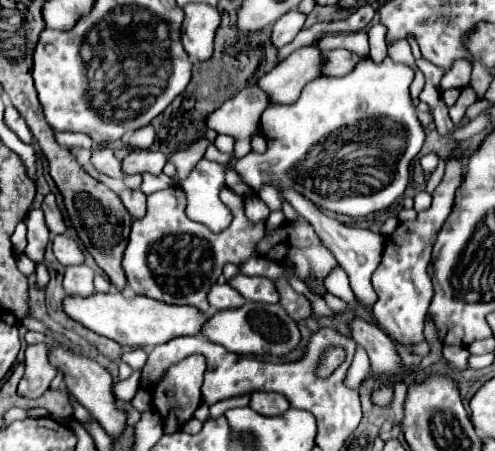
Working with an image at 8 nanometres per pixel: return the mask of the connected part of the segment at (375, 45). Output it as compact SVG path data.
M373 24L369 30L369 46L371 46L371 60L375 62L383 62L385 56L387 56L387 44L385 44L385 30L383 30L383 24Z

